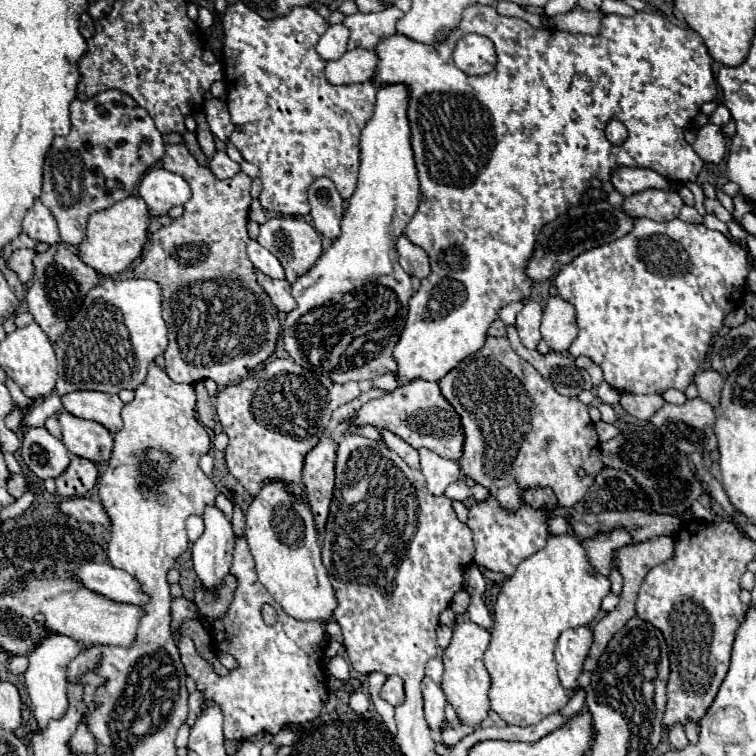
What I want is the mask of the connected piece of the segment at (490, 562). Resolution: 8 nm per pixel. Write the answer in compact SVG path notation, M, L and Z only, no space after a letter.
M492 496L486 498L484 502L472 506L470 514L468 514L468 526L474 534L474 544L476 544L474 562L492 572L502 572L506 576L512 576L516 572L516 566L524 558L532 556L536 550L544 548L544 544L550 536L546 518L548 518L548 512L534 510L528 504L524 504L518 512L506 512L504 508L500 508L500 504Z

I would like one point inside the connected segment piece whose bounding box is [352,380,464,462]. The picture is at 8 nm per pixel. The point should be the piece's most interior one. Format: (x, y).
(417, 412)

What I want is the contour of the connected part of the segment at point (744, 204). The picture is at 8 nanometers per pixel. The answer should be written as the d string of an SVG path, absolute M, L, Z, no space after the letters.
M738 194L738 196L734 196L734 206L736 206L736 214L734 214L734 220L740 224L740 220L742 220L742 216L746 214L746 212L750 212L752 210L752 206L750 206L750 202L742 196L742 194Z

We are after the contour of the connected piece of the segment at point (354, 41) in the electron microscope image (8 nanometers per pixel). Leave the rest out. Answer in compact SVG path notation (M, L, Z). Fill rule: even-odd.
M386 4L386 8L380 12L356 12L352 16L346 16L344 26L350 28L348 50L372 50L382 38L396 34L394 26L400 16L404 16L404 12L398 10L394 4Z

